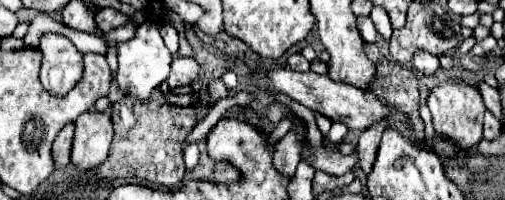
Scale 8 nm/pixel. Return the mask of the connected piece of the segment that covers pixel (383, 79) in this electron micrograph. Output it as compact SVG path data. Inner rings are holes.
M364 44L366 56L376 64L376 80L372 84L374 94L378 98L406 114L410 120L410 128L418 140L424 138L424 122L418 114L418 78L412 70L384 58L374 44Z

